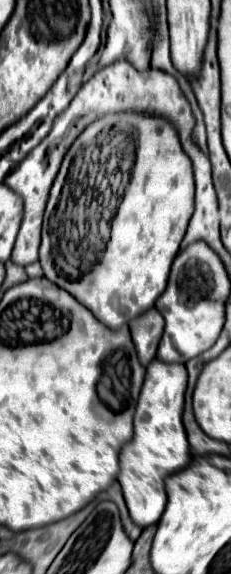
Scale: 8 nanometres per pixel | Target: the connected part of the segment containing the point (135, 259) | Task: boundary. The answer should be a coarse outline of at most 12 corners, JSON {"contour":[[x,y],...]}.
{"contour":[[123,116],[139,152],[103,260],[45,276],[107,328],[165,292],[193,212],[173,124]]}

